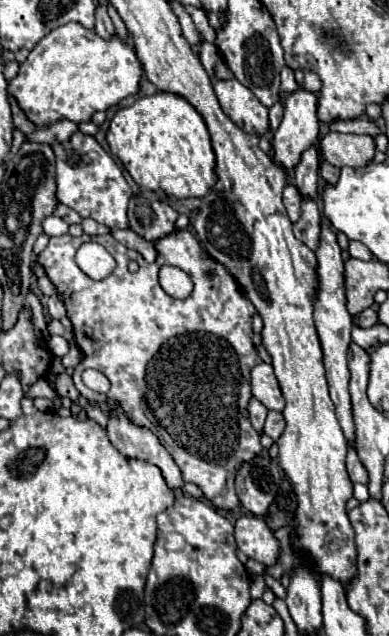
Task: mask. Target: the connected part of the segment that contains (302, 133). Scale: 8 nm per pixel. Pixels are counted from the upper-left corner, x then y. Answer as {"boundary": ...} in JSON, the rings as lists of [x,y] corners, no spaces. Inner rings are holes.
{"boundary":[[[298,87],[284,99],[284,117],[274,133],[272,149],[274,159],[286,169],[292,169],[302,151],[318,139],[318,99],[318,91],[312,93],[304,87]]]}

